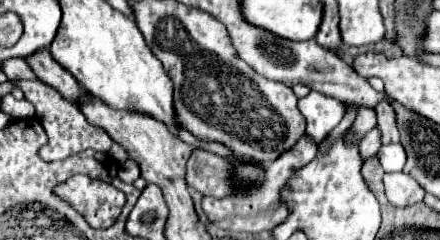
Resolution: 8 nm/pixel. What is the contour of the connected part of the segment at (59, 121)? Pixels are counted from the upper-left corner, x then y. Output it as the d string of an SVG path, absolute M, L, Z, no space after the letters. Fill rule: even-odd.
M39 79L23 80L17 83L16 87L30 88L30 102L35 106L35 114L42 124L48 136L48 142L39 150L39 156L45 161L57 161L57 159L65 159L69 155L75 155L85 149L95 149L101 153L107 153L111 149L111 139L105 131L101 131L99 127L93 127L87 121L85 115L79 107L73 107L73 103L65 101L63 95L59 91L53 91L53 87L41 83ZM55 147L55 149L49 149Z

